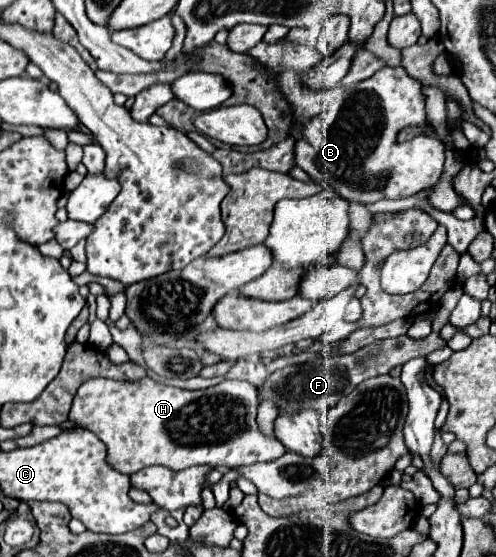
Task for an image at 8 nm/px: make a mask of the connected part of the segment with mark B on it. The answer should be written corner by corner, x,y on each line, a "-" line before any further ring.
402,66
398,68
382,68
378,70
372,78
370,78
370,86
368,82
364,82
366,86
356,86
356,94
344,94
342,100
334,102
326,112
314,116
308,124
304,124
304,130
302,130
302,138
296,142
294,146
294,158
296,158
296,164
316,182
320,182
324,188
332,188
340,198
348,200
348,202
360,202
360,204
372,204
372,202
378,202
378,200
398,200
398,198
408,198
408,196
414,196
418,194
420,190
424,188
430,188
434,186
440,176
442,176
442,170
444,170
444,144
438,142
436,138
430,138
430,136
416,136
414,140
410,142
404,142
404,144
396,144
396,136
398,132
404,128
404,126
426,126
426,110
424,110
424,96
420,92
420,82
416,82
414,78
410,78
406,74
406,70

